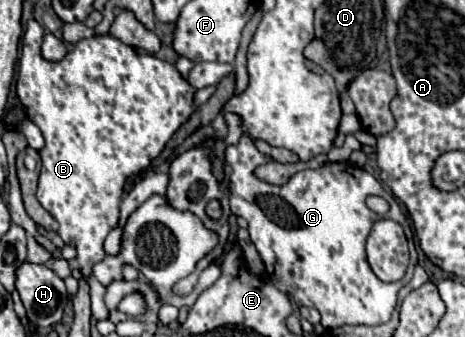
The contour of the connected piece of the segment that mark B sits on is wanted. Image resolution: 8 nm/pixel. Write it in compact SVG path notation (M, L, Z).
M29 20L27 32L23 36L17 80L19 100L25 110L29 110L29 120L37 124L45 136L45 148L39 150L43 166L37 200L59 222L59 236L63 242L75 246L77 250L77 256L71 264L73 268L79 268L81 276L89 282L93 318L107 320L109 310L103 302L105 286L93 278L93 266L103 260L103 242L119 222L119 202L125 180L143 172L151 160L161 154L177 128L196 110L193 102L196 89L181 78L173 64L159 60L153 54L137 54L131 46L109 34L81 40L65 54L63 60L49 62L41 56L37 30L43 30L43 26L35 20Z

